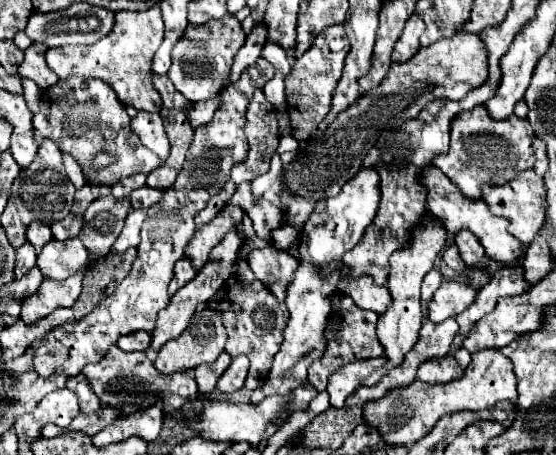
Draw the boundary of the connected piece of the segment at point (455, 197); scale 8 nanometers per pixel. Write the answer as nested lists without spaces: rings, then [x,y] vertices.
[[[427,167],[423,171],[423,185],[429,191],[427,197],[427,211],[431,211],[435,217],[443,219],[447,233],[461,231],[461,229],[469,229],[471,233],[475,233],[481,241],[481,245],[485,247],[485,253],[489,259],[497,261],[497,263],[517,263],[519,257],[523,255],[523,247],[521,243],[507,231],[507,219],[491,215],[491,209],[487,207],[487,203],[483,203],[481,199],[467,199],[449,179],[447,175],[443,175],[443,171],[439,171],[437,167]]]

